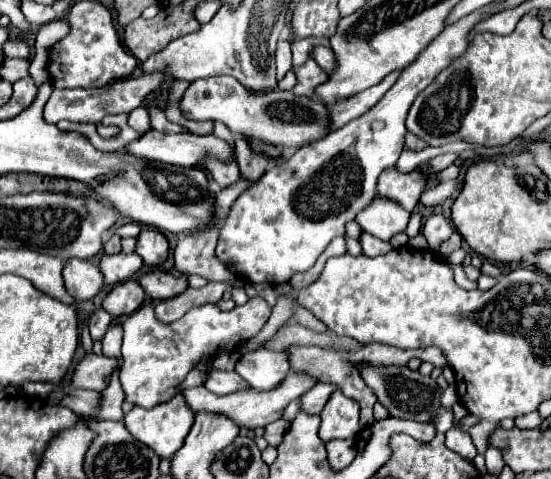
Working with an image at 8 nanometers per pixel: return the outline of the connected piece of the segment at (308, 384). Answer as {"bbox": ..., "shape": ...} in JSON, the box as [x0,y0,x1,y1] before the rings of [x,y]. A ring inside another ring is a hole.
{"bbox":[184,370,318,428],"shape":[[[290,370],[286,374],[286,378],[282,380],[282,384],[278,384],[278,388],[272,388],[270,392],[258,392],[256,388],[246,388],[242,392],[232,392],[232,394],[224,394],[224,396],[216,396],[212,392],[208,392],[204,386],[198,386],[198,388],[192,388],[192,390],[186,390],[184,396],[186,396],[186,402],[188,406],[192,408],[192,412],[198,412],[198,410],[208,410],[208,412],[220,412],[220,414],[226,414],[228,418],[232,418],[238,426],[244,426],[244,428],[256,428],[256,426],[266,426],[278,418],[282,418],[282,412],[284,408],[300,398],[304,392],[308,392],[314,384],[318,384],[318,380],[314,380],[314,376],[306,376],[304,372],[294,372]]]}

